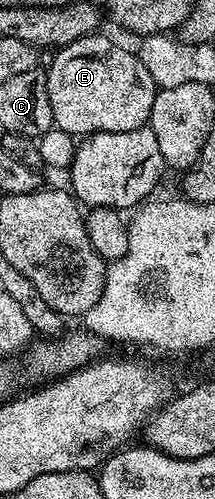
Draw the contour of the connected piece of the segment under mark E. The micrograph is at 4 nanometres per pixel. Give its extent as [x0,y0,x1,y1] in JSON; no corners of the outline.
[46,32,157,136]

